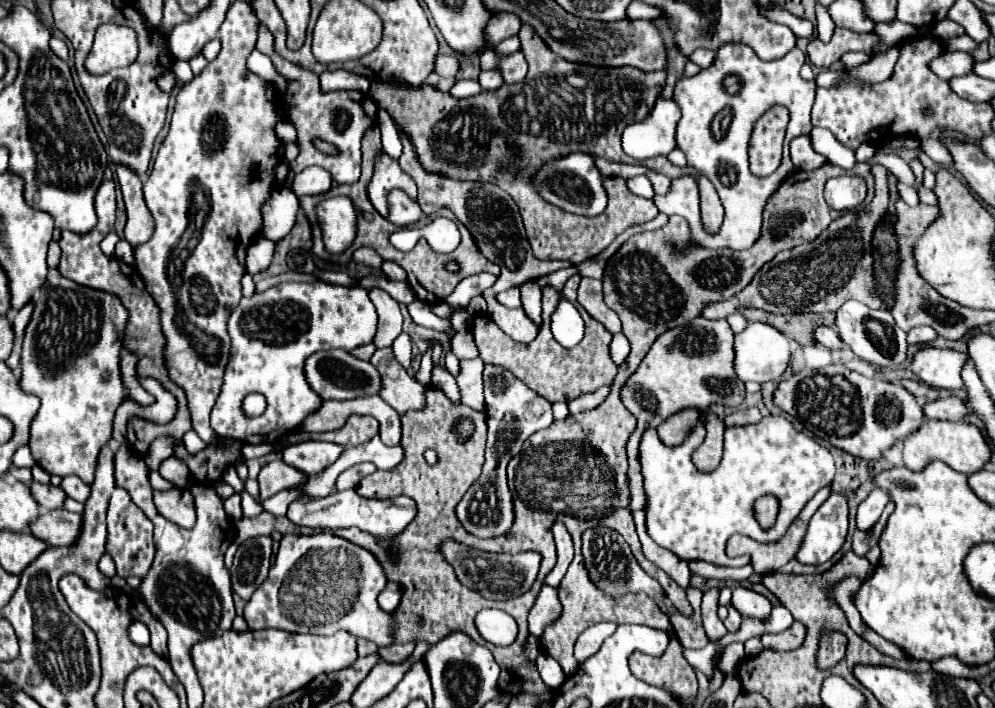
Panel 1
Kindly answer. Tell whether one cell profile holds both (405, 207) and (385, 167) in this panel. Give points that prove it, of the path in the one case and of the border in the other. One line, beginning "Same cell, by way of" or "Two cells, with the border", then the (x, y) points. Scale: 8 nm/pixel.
Two cells, with the border (387, 218), (387, 195), (389, 194), (389, 191), (400, 189), (405, 191), (405, 193), (407, 193), (409, 197), (417, 199)

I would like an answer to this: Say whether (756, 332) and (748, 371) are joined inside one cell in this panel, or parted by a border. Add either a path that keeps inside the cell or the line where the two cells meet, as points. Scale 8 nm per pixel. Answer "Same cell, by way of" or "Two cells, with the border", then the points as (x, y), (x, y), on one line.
Same cell, by way of (752, 352)

